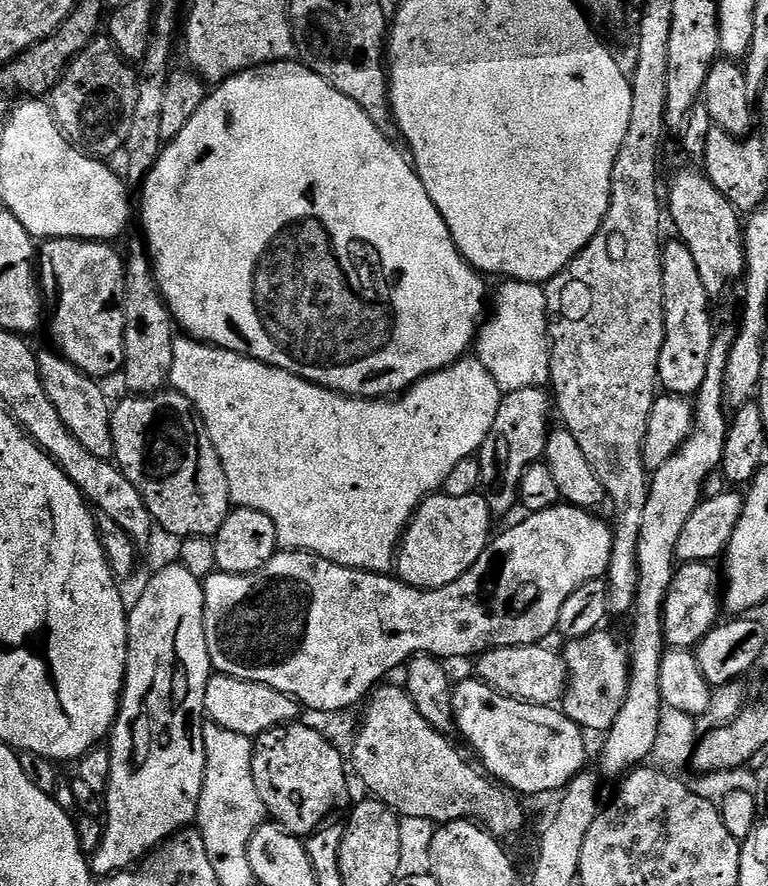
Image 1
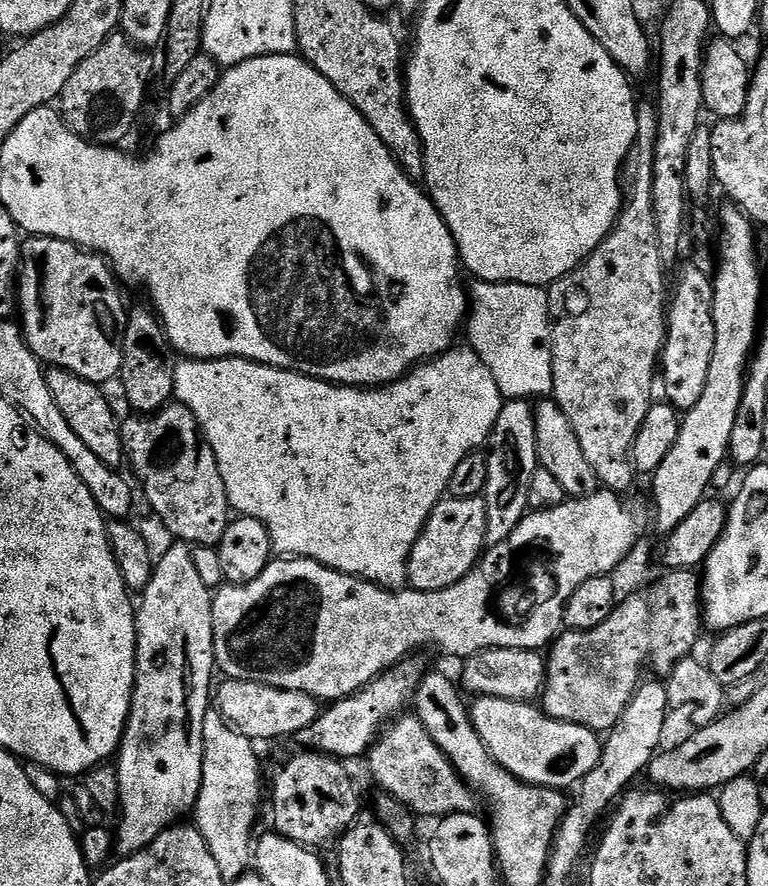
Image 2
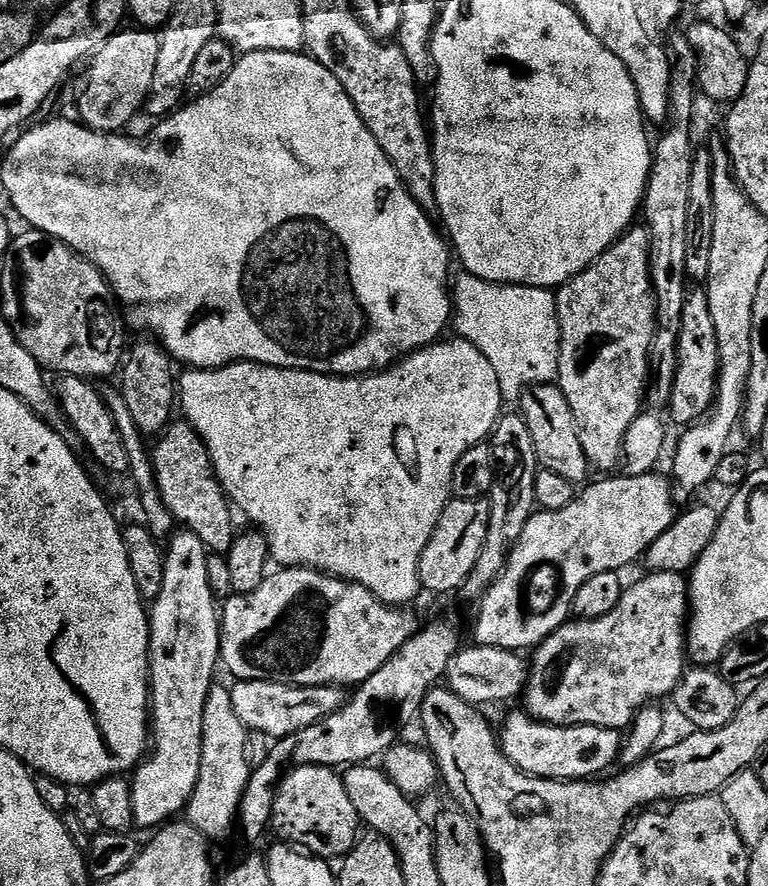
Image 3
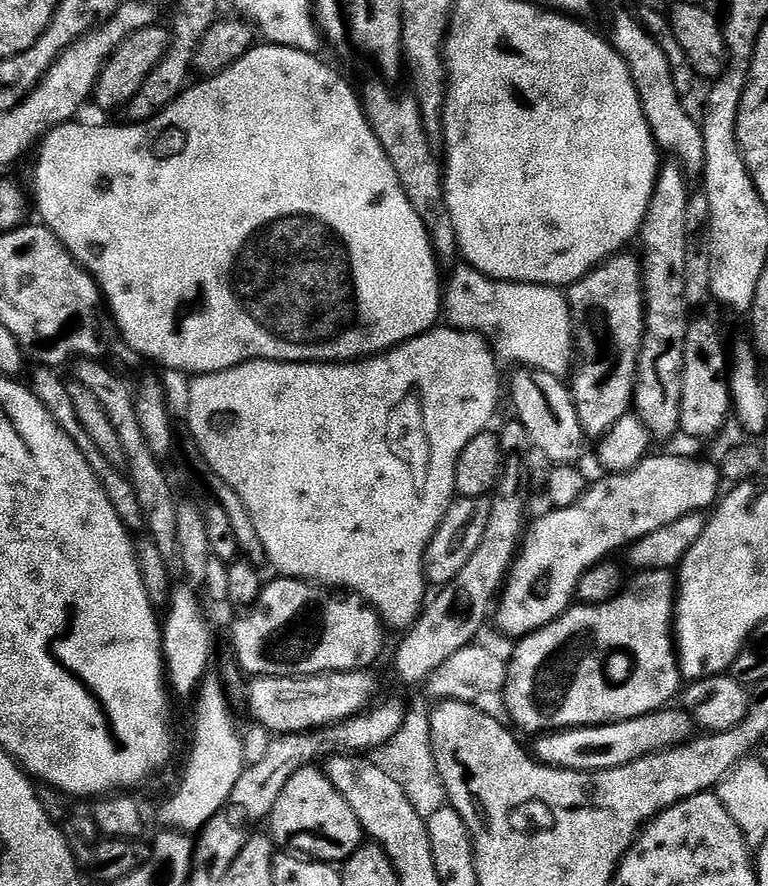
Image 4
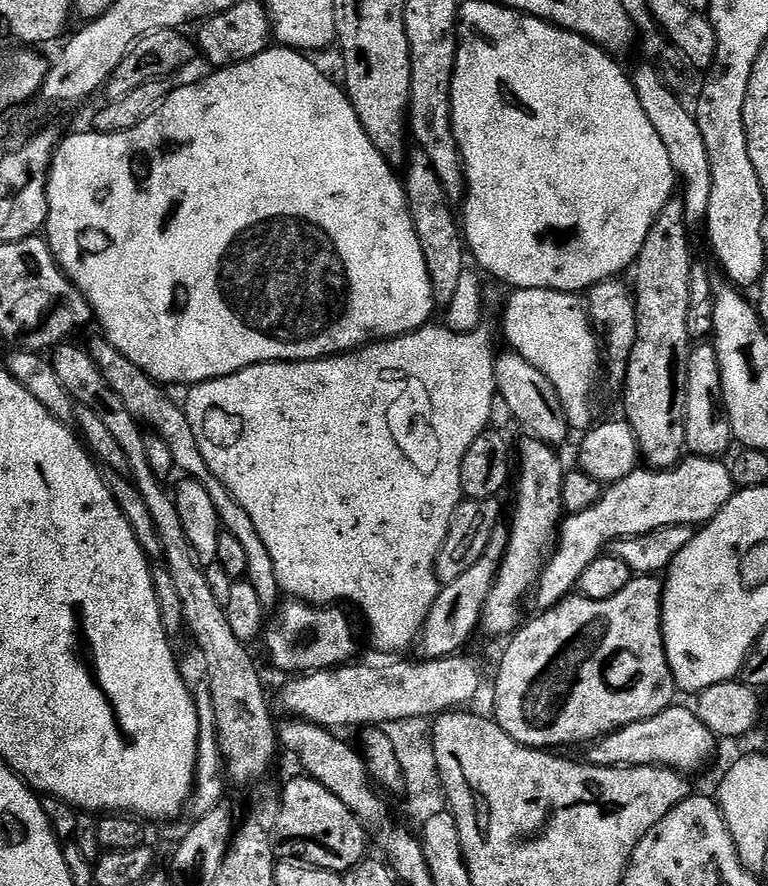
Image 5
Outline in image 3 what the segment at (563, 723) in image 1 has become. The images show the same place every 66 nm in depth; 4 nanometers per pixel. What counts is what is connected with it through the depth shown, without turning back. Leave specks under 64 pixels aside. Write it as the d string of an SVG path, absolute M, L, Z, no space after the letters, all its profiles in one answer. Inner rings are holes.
M527 711L512 712L504 720L504 729L499 729L498 739L500 748L526 774L537 776L543 780L586 780L599 777L607 773L613 763L617 763L622 736L617 729L599 728L598 726L586 726L585 724L541 724L540 721L532 719Z

